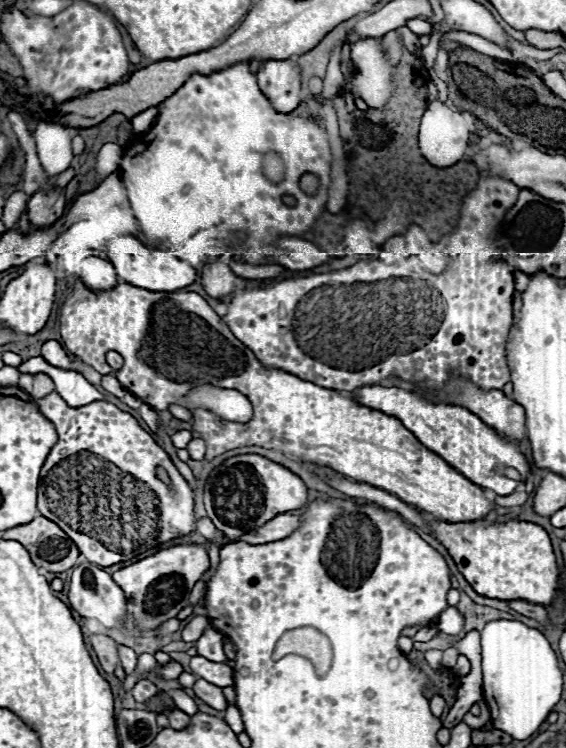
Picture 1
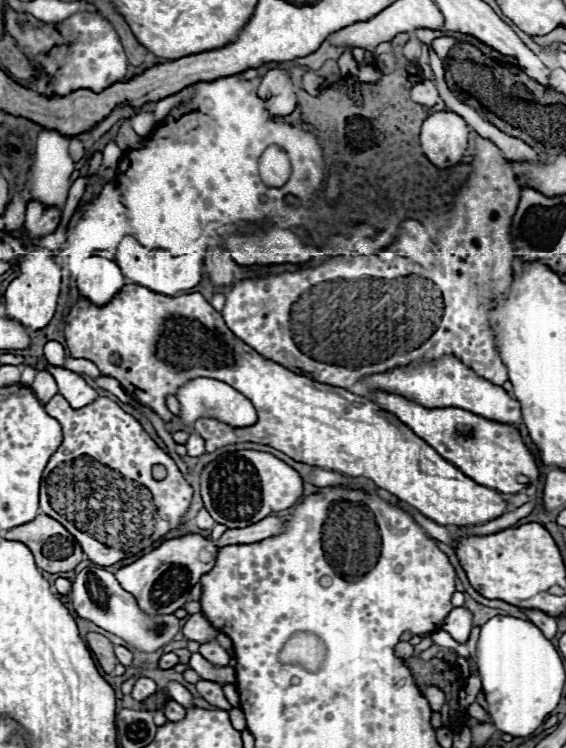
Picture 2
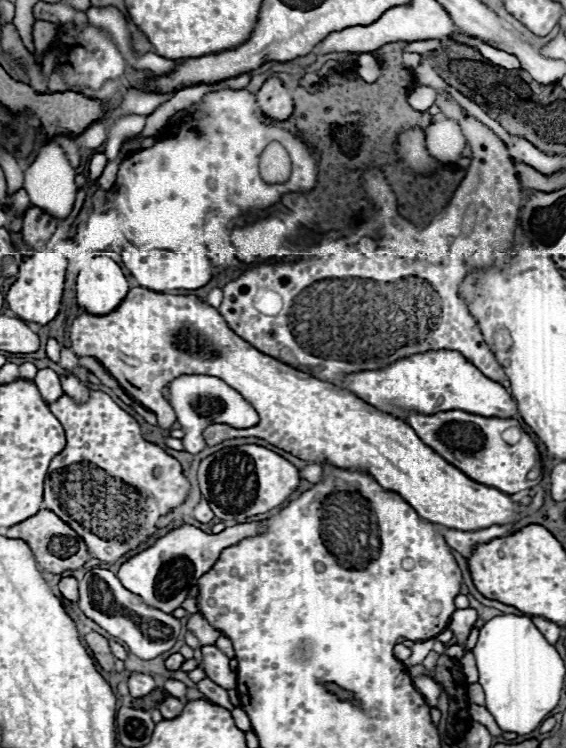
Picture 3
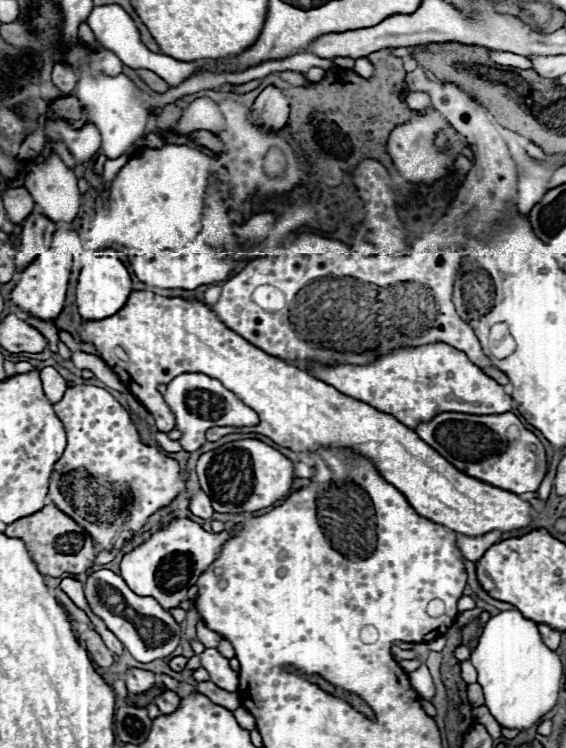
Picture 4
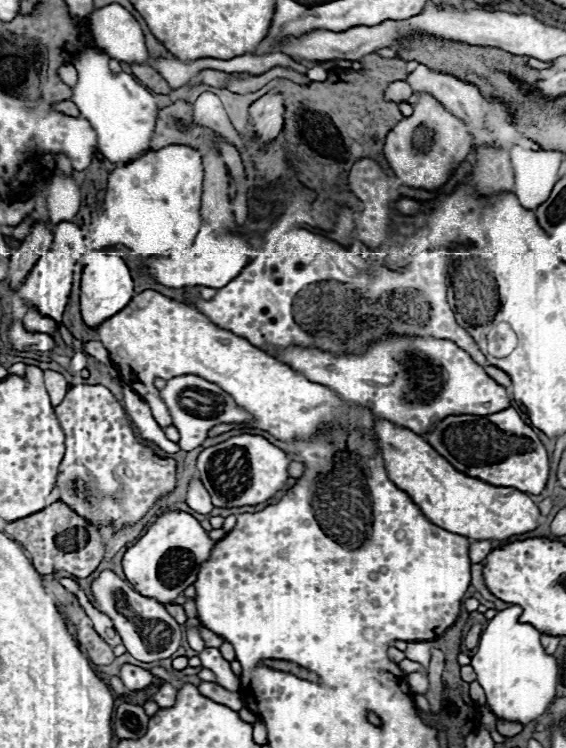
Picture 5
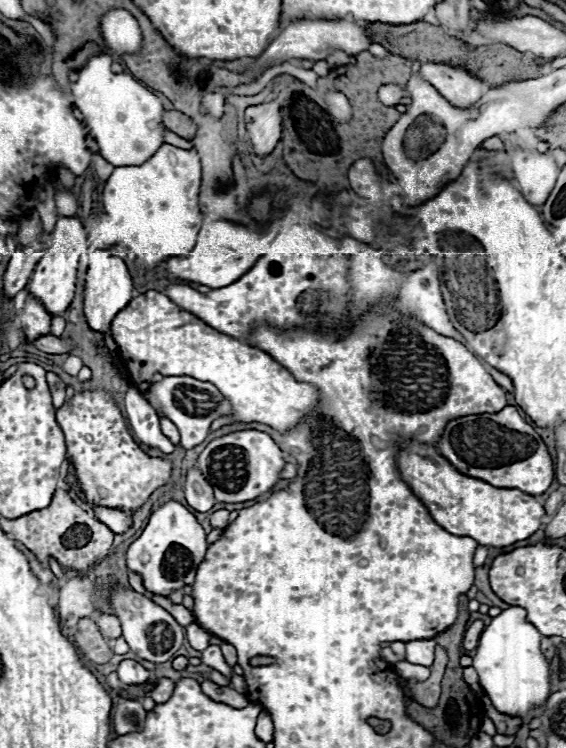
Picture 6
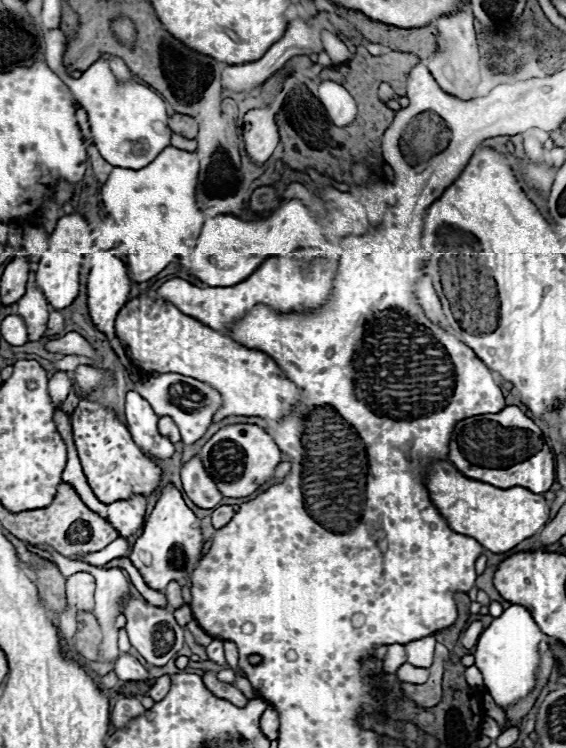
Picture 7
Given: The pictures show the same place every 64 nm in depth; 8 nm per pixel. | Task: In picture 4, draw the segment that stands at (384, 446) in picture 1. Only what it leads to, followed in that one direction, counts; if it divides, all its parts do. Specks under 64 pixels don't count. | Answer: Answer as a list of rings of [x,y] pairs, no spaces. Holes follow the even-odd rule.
[[[138,290],[130,294],[124,308],[114,316],[94,322],[84,320],[78,334],[80,342],[92,342],[100,350],[106,364],[128,388],[134,384],[140,386],[134,394],[154,414],[156,428],[162,432],[174,428],[174,416],[164,404],[158,384],[168,384],[172,378],[186,372],[198,372],[220,380],[260,416],[258,426],[212,428],[208,436],[210,442],[232,432],[256,432],[296,452],[310,452],[324,446],[354,450],[370,458],[386,482],[398,488],[420,516],[464,536],[484,536],[492,530],[506,534],[530,526],[534,518],[530,502],[522,500],[518,494],[464,476],[464,472],[452,468],[448,460],[396,418],[360,400],[352,400],[336,388],[312,378],[308,372],[262,352],[226,328],[202,302]]]

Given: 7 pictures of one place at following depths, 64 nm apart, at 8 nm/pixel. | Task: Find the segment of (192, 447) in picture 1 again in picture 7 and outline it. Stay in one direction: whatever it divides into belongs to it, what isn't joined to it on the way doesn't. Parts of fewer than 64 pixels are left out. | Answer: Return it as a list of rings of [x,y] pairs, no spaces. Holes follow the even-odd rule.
[[[164,372],[158,376],[144,376],[142,380],[136,382],[136,392],[144,400],[150,402],[152,410],[158,416],[170,416],[176,422],[184,444],[192,444],[204,436],[204,432],[208,430],[208,426],[212,422],[216,408],[220,406],[220,394],[214,388],[208,388],[208,384],[200,384],[198,380],[194,380],[190,376],[176,374],[176,372]]]

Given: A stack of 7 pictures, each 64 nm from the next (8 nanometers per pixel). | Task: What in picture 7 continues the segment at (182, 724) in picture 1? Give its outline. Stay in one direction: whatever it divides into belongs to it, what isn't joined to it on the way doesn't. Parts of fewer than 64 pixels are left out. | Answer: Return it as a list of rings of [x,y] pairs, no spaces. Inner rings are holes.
[[[160,676],[148,690],[148,696],[152,696],[154,700],[162,700],[168,694],[168,690],[170,690],[170,676]]]

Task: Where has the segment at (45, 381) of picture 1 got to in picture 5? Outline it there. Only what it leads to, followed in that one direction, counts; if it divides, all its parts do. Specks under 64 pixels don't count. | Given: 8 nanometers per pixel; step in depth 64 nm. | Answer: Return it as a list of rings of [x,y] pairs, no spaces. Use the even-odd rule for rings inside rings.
[[[46,370],[46,372],[44,372],[44,380],[46,380],[46,390],[48,390],[48,394],[50,394],[52,404],[58,406],[58,404],[64,400],[66,390],[68,390],[68,384],[66,384],[64,376],[58,374],[58,372]]]

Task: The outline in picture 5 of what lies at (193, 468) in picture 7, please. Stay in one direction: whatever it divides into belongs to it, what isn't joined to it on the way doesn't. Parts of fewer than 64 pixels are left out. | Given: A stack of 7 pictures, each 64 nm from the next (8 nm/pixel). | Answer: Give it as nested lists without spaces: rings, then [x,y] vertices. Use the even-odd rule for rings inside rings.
[[[192,478],[192,480],[190,480],[188,494],[186,494],[186,502],[188,502],[188,506],[190,506],[192,510],[196,510],[198,514],[210,514],[210,510],[214,508],[208,490],[204,488],[204,484],[202,484],[198,478]]]

